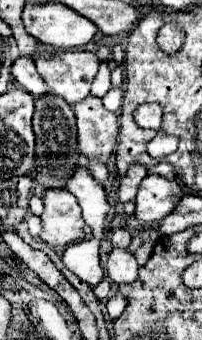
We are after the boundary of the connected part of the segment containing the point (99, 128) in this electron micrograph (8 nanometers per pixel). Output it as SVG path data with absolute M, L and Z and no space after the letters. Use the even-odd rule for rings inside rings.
M95 96L83 98L73 106L77 116L77 150L85 158L99 158L107 162L117 146L119 122L117 114L105 110Z

